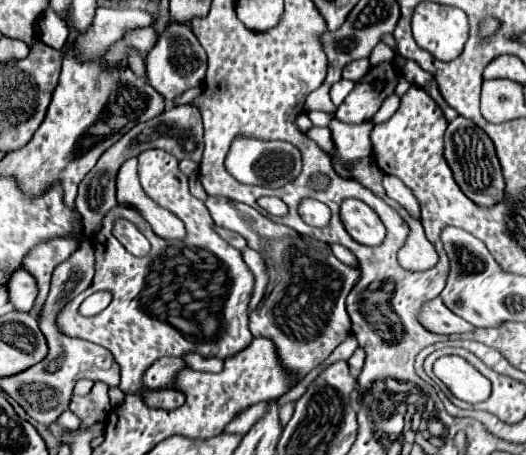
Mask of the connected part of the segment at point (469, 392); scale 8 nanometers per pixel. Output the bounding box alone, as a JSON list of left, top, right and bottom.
[433,355,491,403]

